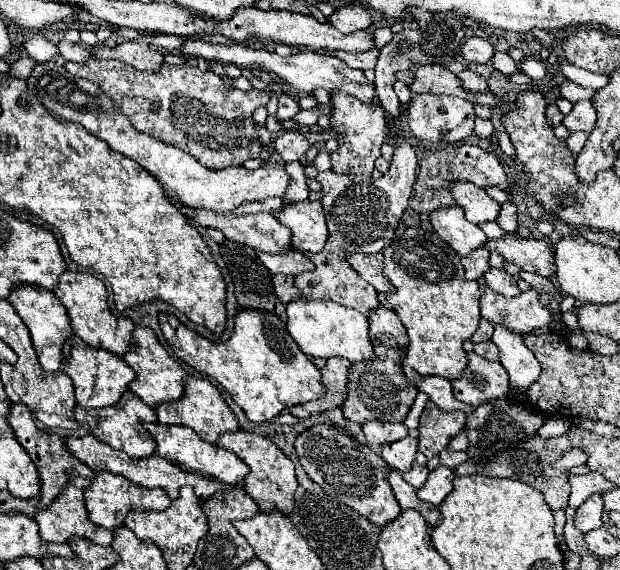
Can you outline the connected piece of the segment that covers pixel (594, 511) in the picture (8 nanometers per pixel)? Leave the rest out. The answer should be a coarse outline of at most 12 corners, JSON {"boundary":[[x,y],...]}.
{"boundary":[[591,494],[575,514],[579,532],[595,530],[603,524],[603,498]]}

